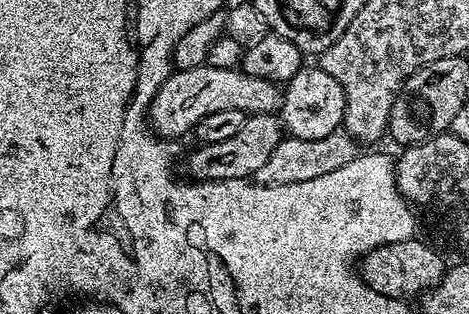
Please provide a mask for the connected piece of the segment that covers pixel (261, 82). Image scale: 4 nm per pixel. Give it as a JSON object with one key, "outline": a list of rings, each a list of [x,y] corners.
{"outline":[[[188,68],[174,70],[170,79],[156,92],[148,111],[150,129],[160,138],[178,140],[181,134],[189,135],[194,125],[212,112],[225,112],[236,108],[236,112],[251,114],[272,114],[281,111],[283,91],[275,83],[251,74],[243,74],[241,69],[228,68]]]}

